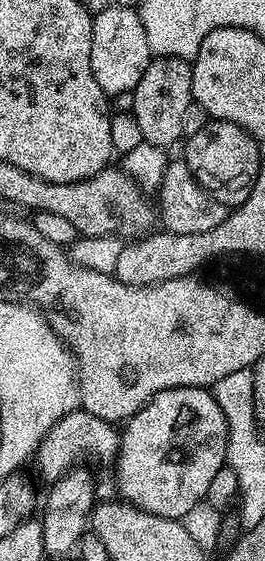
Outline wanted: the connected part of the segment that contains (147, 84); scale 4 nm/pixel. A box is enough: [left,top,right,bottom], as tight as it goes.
[133,57,193,148]

